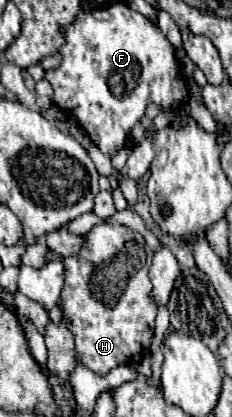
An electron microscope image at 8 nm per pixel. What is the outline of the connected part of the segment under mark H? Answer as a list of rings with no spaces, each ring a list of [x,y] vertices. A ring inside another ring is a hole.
[[[103,222],[85,234],[81,250],[75,256],[67,256],[63,260],[65,286],[61,290],[61,304],[75,338],[75,354],[83,366],[99,376],[107,376],[109,370],[129,364],[135,356],[145,356],[149,352],[157,316],[157,302],[151,298],[151,282],[147,278],[151,258],[153,250],[145,244],[139,232],[127,226]]]

